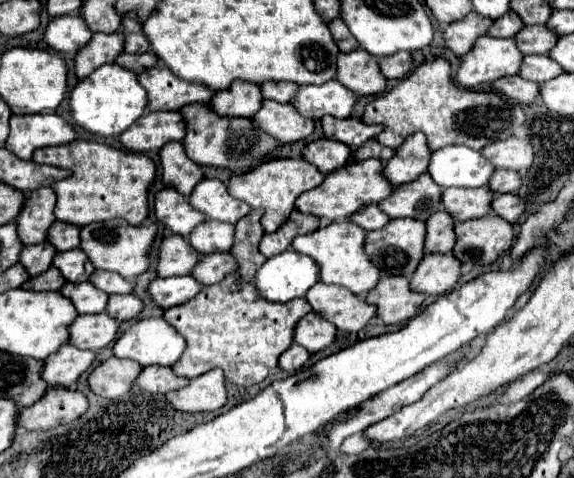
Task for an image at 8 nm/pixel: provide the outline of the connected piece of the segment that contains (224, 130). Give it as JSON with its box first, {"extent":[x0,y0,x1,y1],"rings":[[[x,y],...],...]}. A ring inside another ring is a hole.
{"extent":[182,103,282,175],"rings":[[[194,103],[186,105],[182,109],[182,115],[186,115],[186,139],[184,149],[190,159],[194,159],[198,165],[212,165],[218,169],[228,169],[236,175],[250,173],[258,165],[264,165],[270,161],[274,151],[282,147],[282,143],[268,133],[262,133],[262,129],[256,129],[252,125],[250,117],[218,117],[218,113],[210,113],[208,103]]]}

